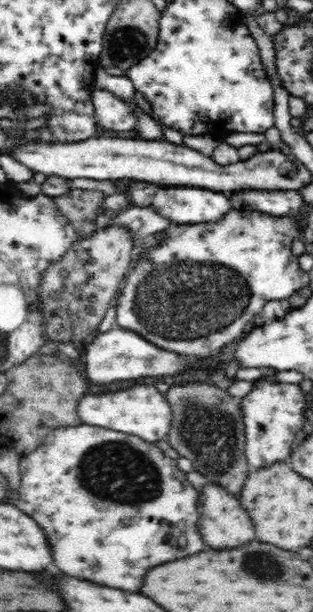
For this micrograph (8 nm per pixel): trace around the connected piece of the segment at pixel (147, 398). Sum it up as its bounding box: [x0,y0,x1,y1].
[77,385,170,441]

